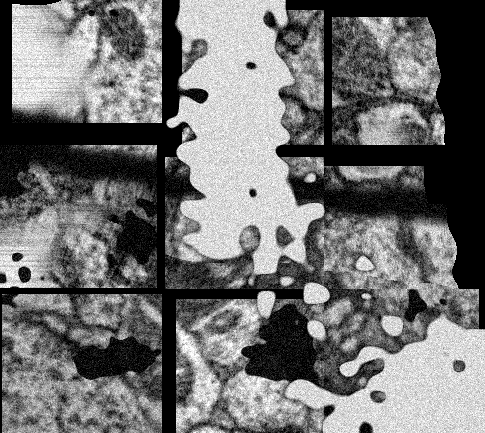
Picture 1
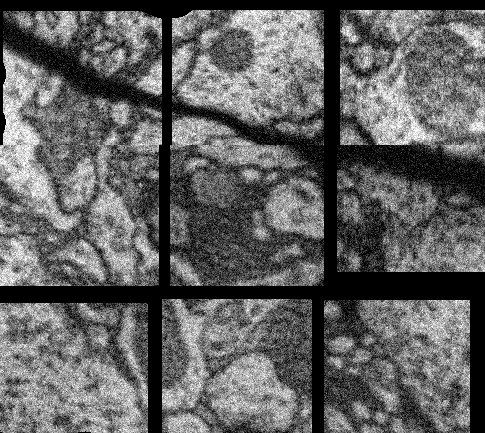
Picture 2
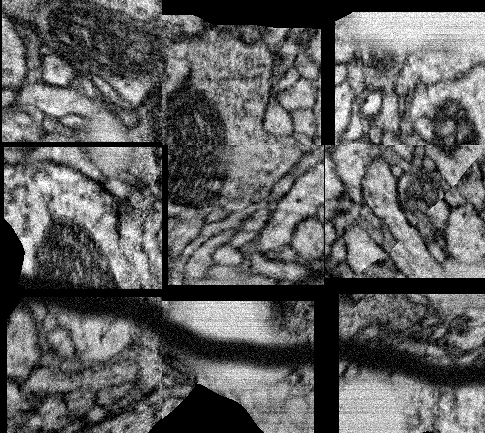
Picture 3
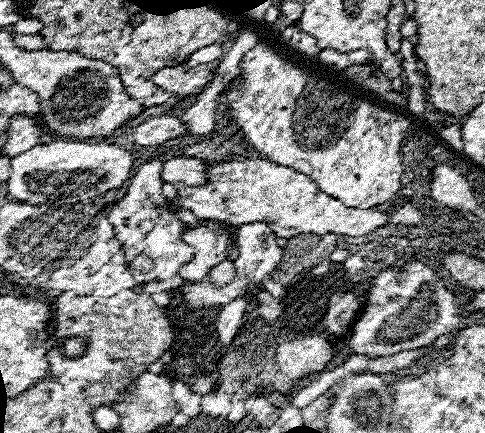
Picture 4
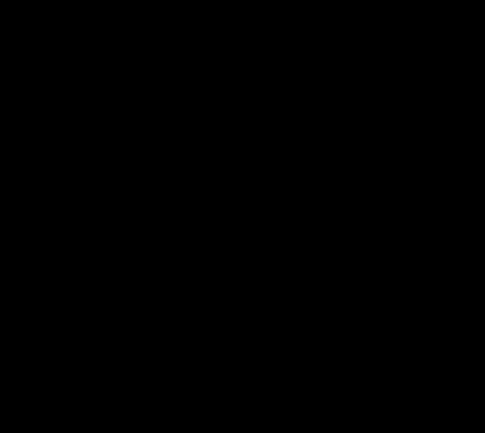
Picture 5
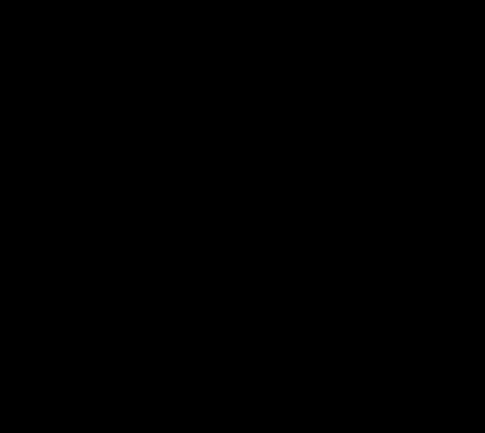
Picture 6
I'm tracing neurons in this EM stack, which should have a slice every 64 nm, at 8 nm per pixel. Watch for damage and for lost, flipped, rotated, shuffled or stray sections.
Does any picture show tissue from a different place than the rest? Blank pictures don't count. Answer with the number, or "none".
3

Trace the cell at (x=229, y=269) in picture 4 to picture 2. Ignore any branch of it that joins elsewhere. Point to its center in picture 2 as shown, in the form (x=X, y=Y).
(x=351, y=210)

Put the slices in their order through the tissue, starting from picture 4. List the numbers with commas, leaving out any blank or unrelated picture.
4, 1, 2

